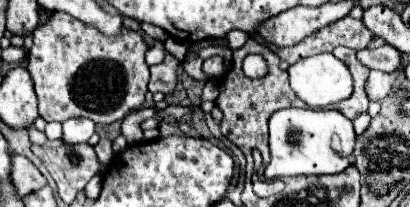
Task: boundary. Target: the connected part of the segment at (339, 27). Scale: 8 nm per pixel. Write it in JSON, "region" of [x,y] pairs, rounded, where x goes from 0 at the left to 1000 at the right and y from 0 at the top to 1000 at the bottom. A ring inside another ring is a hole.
{"region":[[[841,77],[822,106],[754,164],[744,193],[734,193],[720,222],[705,222],[705,232],[656,222],[656,232],[685,290],[700,290],[705,309],[715,309],[749,271],[768,271],[783,251],[812,251],[812,232],[822,232],[822,222],[851,222],[861,242],[885,242],[905,184],[910,184],[910,164],[890,135],[890,116],[880,97]]]}

